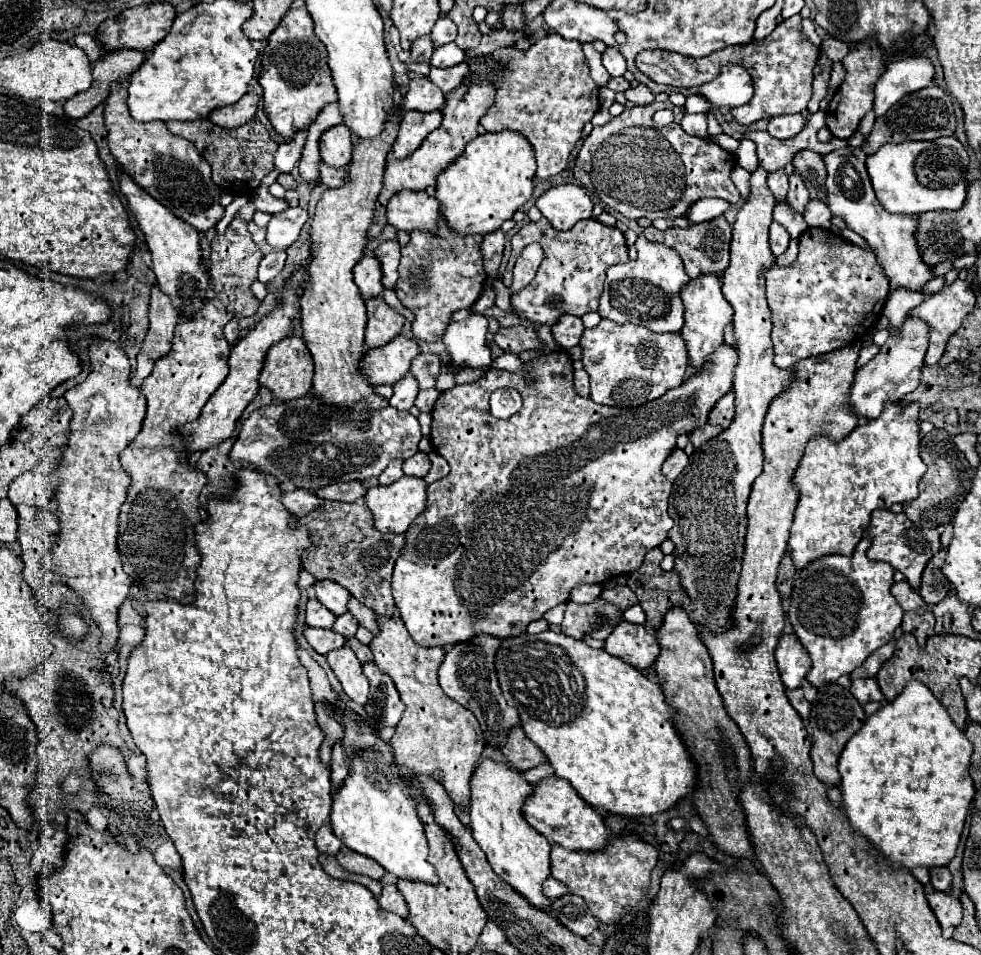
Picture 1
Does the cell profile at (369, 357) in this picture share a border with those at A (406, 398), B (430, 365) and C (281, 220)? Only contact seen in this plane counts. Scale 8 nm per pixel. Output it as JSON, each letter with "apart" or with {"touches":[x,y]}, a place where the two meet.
{"A":{"touches":[401,377]},"B":{"touches":[413,359]},"C":"apart"}

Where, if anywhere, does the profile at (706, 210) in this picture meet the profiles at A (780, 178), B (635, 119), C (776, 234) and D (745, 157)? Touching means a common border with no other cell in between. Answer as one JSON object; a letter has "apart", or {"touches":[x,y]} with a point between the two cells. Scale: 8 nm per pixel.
{"A":"apart","B":{"touches":[707,197]},"C":"apart","D":"apart"}

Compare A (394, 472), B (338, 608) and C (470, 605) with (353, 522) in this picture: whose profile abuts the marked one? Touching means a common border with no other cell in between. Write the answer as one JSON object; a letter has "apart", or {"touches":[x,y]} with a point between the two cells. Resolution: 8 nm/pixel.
{"A":"apart","B":{"touches":[337,584]},"C":{"touches":[391,576]}}

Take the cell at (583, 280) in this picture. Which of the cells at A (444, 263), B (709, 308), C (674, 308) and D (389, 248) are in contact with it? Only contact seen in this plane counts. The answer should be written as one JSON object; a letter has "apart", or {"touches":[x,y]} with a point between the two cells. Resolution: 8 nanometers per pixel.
{"A":"apart","B":"apart","C":{"touches":[604,281]},"D":"apart"}

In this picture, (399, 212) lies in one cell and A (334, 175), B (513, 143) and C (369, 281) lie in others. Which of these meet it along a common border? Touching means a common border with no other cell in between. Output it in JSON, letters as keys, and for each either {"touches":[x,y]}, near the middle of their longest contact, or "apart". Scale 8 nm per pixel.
{"A":"apart","B":{"touches":[439,205]},"C":"apart"}

